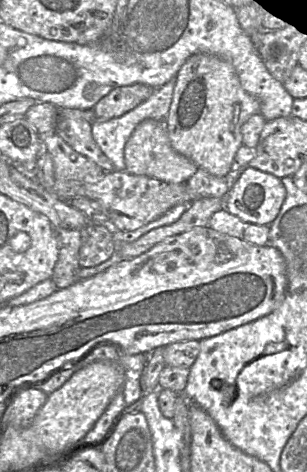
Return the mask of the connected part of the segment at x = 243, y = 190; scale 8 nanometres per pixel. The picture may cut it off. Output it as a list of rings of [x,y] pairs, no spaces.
[[[247,168],[232,183],[224,207],[244,222],[270,226],[278,216],[286,195],[280,178]]]

